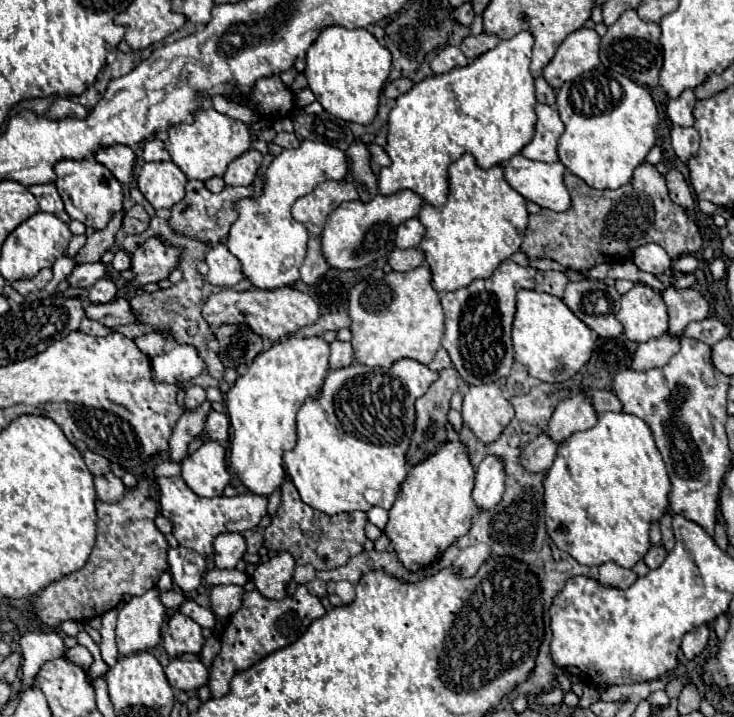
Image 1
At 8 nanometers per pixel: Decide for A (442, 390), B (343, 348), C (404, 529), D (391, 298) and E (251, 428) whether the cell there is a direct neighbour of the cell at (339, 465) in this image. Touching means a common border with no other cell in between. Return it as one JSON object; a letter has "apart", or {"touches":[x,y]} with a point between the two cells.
{"A":{"touches":[415,419]},"B":{"touches":[342,367]},"C":{"touches":[400,487]},"D":{"touches":[392,363]},"E":{"touches":[296,427]}}

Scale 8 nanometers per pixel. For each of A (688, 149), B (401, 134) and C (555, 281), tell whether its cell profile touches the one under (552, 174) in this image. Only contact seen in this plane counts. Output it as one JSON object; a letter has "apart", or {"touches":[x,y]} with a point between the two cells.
{"A":"apart","B":{"touches":[511,157]},"C":"apart"}

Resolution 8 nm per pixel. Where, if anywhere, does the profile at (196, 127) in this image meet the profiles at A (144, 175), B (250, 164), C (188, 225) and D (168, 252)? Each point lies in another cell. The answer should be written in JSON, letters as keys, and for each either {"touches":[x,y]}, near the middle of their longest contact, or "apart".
{"A":{"touches":[179,169]},"B":{"touches":[234,159]},"C":{"touches":[197,179]},"D":"apart"}

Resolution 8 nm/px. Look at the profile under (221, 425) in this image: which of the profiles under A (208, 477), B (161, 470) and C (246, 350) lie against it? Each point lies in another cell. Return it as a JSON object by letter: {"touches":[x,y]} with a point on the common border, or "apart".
{"A":{"touches":[214,440]},"B":"apart","C":"apart"}

